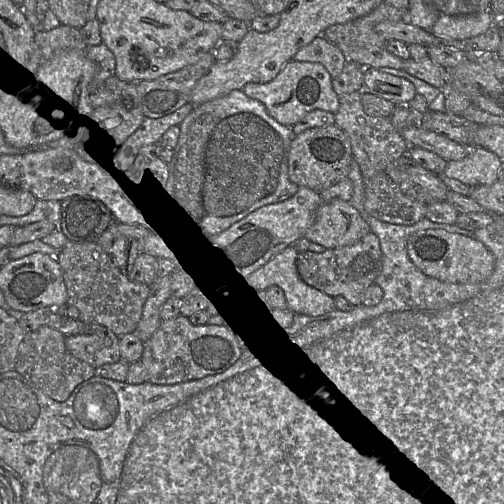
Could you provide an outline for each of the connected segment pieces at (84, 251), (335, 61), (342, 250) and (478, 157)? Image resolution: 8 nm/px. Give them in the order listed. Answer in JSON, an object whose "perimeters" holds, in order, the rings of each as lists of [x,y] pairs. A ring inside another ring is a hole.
{"perimeters":[[[[69,242],[57,255],[66,285],[67,303],[79,311],[79,320],[85,324],[99,324],[118,336],[132,333],[142,317],[150,286],[132,281],[97,242]]],[[[322,35],[317,36],[309,44],[299,49],[293,60],[320,63],[333,79],[341,73],[346,64],[343,52]]],[[[372,232],[352,245],[325,249],[321,253],[306,250],[300,252],[296,259],[297,273],[303,282],[333,298],[343,296],[353,306],[361,305],[365,290],[375,282],[382,268],[380,242]]],[[[472,148],[463,159],[449,161],[444,174],[471,187],[491,185],[499,178],[502,160],[485,148]]]]}

